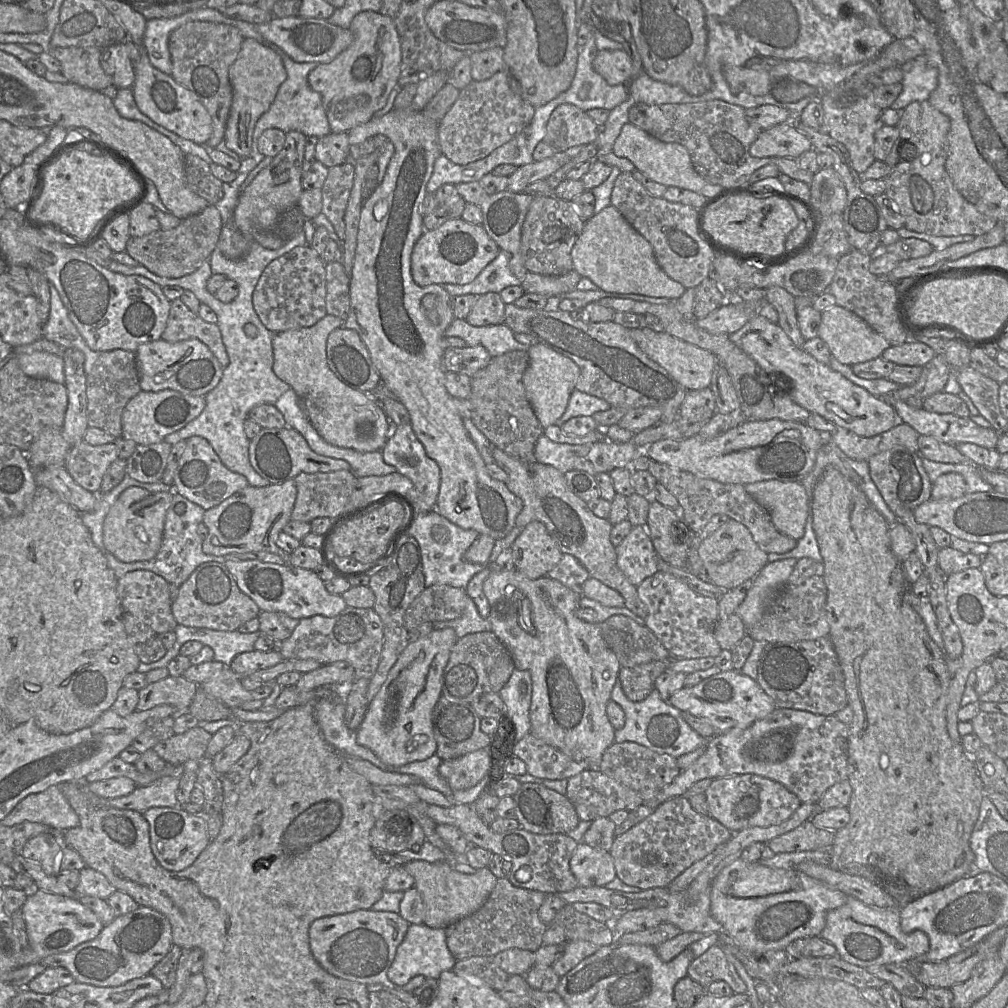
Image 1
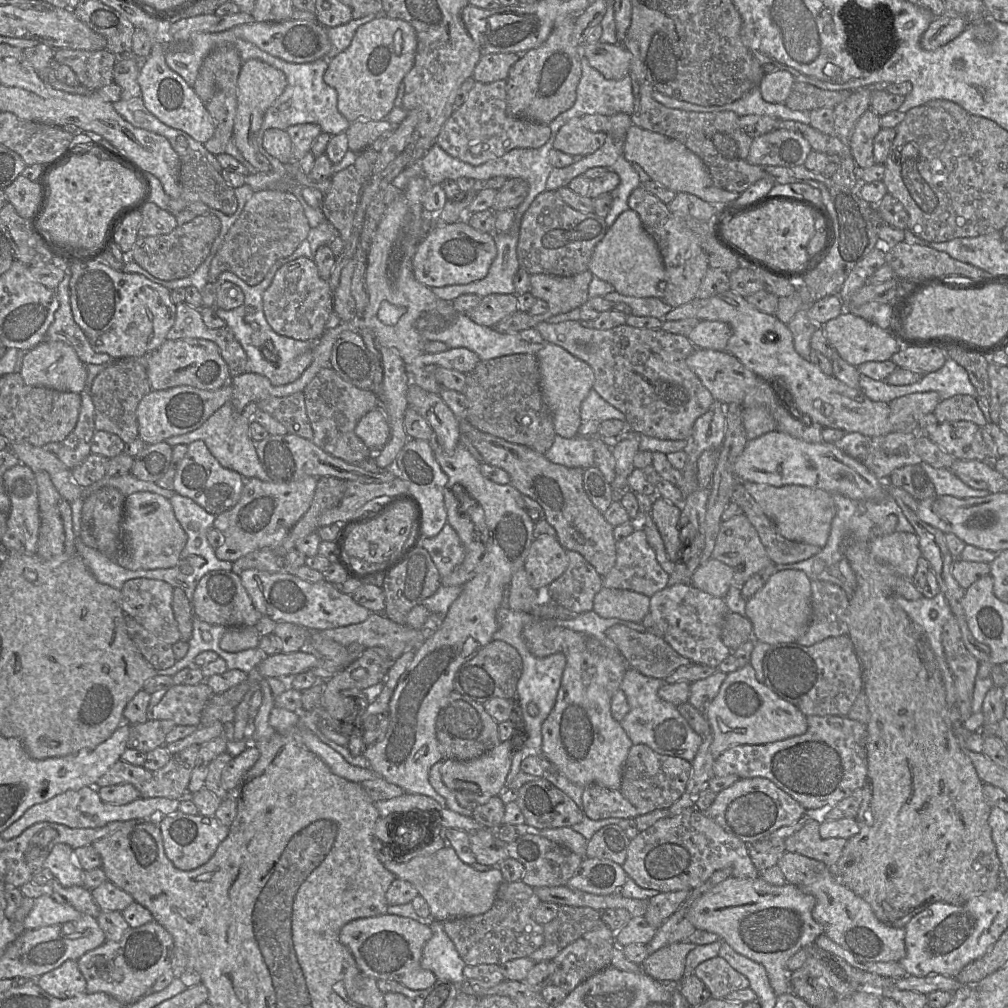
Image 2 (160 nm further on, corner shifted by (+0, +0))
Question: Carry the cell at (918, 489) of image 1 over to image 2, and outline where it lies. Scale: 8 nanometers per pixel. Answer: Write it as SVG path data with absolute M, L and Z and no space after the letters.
M917 464L896 468L889 475L886 483L902 488L917 501L936 495L932 481L922 467Z

